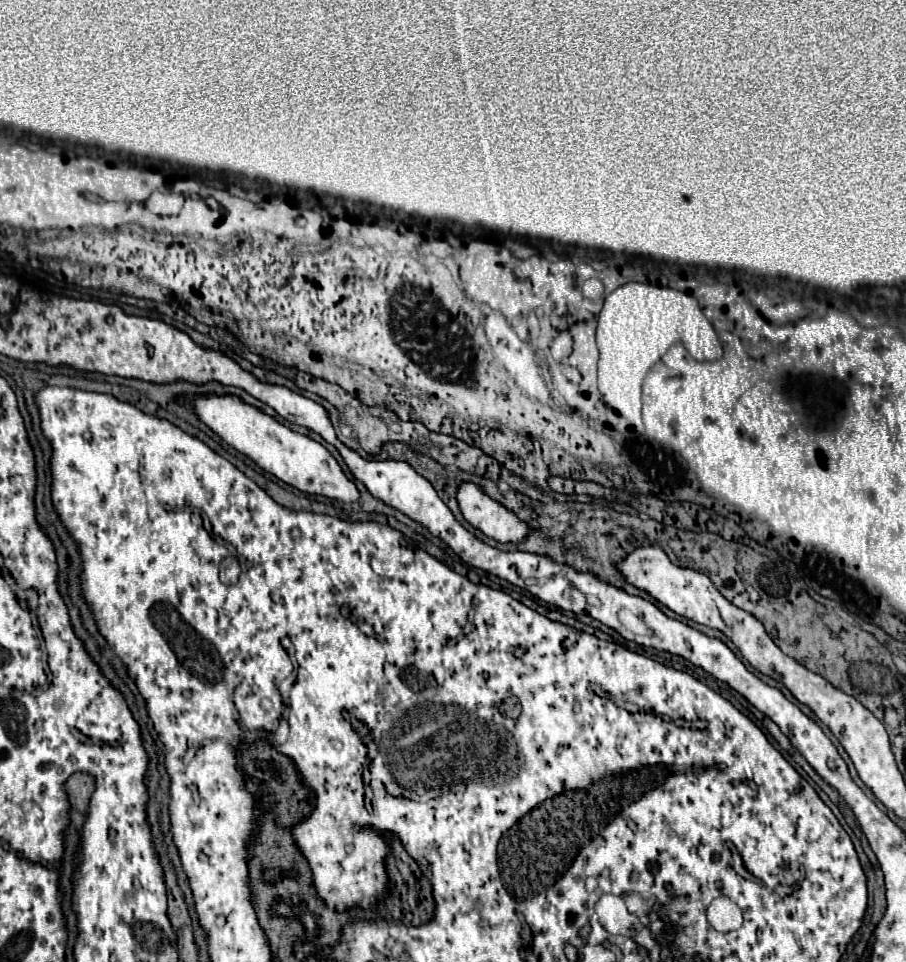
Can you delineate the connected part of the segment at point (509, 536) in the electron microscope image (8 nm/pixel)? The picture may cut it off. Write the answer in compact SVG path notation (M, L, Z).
M463 483L457 493L457 501L463 517L487 537L501 543L519 543L529 535L529 525L523 523L515 513L487 497L477 485Z

